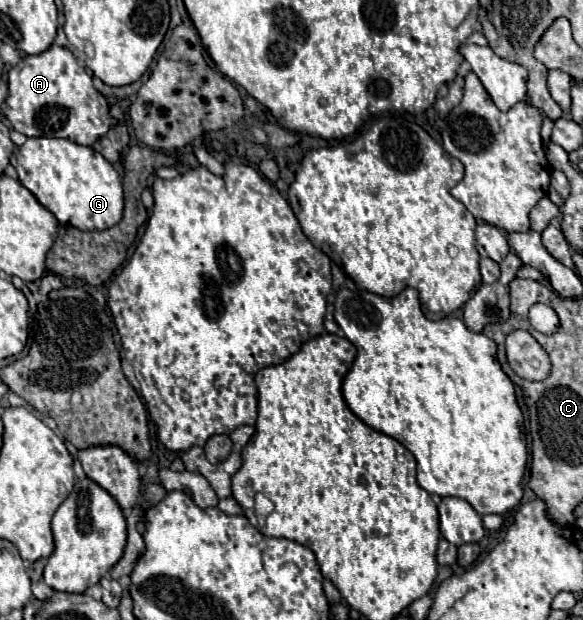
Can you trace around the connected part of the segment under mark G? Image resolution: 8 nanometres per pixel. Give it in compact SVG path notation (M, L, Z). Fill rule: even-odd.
M28 138L16 154L16 172L20 182L38 198L38 202L48 208L60 224L72 224L80 230L106 230L120 222L124 210L122 196L122 180L114 166L96 150L88 146L80 146L72 140L64 138Z

